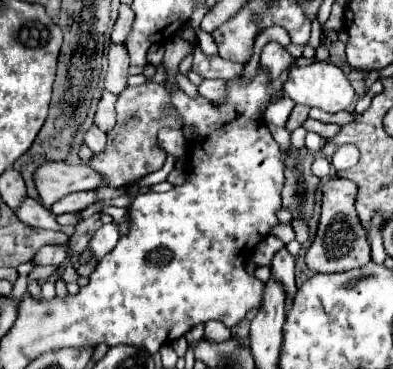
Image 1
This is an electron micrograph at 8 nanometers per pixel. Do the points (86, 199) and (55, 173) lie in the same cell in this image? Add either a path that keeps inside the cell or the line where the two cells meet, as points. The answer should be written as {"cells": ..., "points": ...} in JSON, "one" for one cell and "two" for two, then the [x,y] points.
{"cells":"two","points":[[53,210],[52,205],[69,194],[82,191],[96,191]]}

